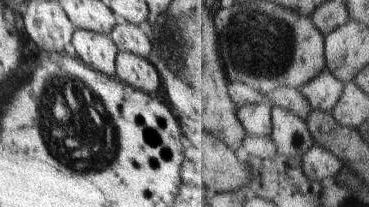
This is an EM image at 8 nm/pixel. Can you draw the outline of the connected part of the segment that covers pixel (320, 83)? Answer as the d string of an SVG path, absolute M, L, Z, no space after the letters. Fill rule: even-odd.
M327 68L321 76L306 84L301 90L311 99L315 109L332 113L343 98L347 85L348 83L340 79L331 68Z

